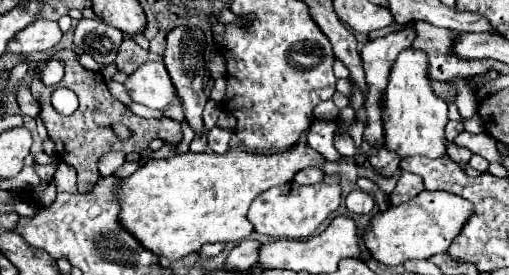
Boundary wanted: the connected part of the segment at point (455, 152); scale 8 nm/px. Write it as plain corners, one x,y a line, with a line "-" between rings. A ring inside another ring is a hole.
450,143
447,146
447,154
452,160
459,164
463,171
469,176
477,177
481,175
481,172
471,168
467,163
467,160
470,160
471,156
473,155
469,149

